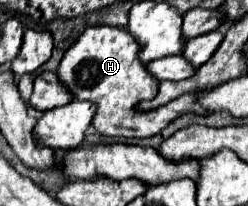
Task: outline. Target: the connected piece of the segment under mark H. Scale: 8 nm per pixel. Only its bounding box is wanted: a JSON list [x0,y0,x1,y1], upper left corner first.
[58,27,208,139]

